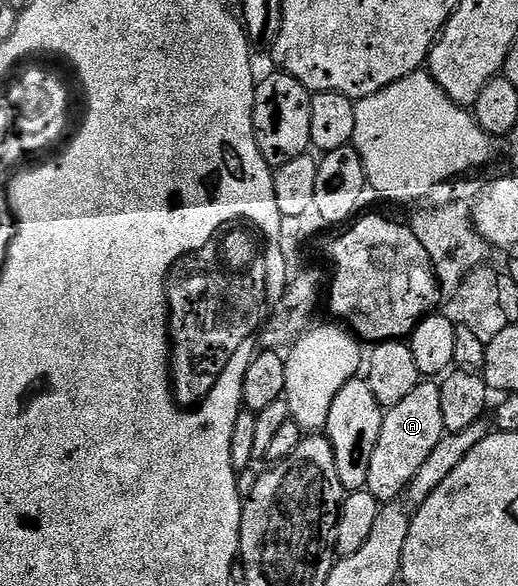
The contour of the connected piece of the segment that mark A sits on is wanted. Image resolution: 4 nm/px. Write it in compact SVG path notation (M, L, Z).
M434 380L419 381L418 386L400 400L400 404L385 411L380 440L376 443L376 452L372 452L372 468L368 468L365 490L379 504L401 499L407 493L412 476L416 476L420 464L428 460L432 448L440 444L445 433L444 412L440 412L440 385Z

